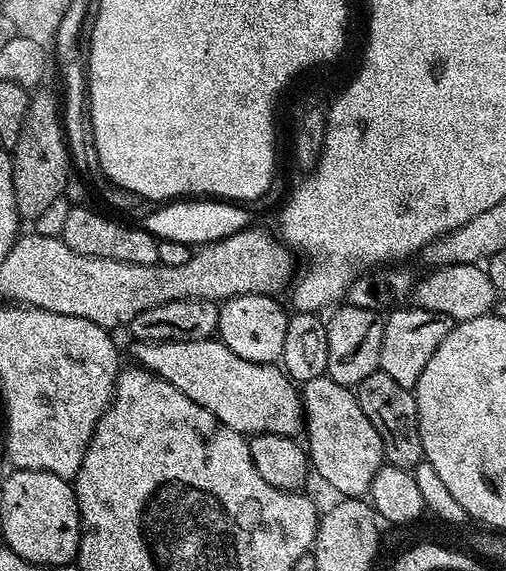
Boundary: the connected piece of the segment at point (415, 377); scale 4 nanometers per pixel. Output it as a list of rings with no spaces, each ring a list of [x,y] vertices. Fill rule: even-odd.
[[[399,307],[387,312],[384,317],[384,339],[380,343],[379,370],[388,374],[391,379],[396,379],[400,387],[413,390],[420,379],[420,371],[424,371],[428,359],[432,359],[436,347],[440,347],[455,324],[448,315],[413,307]]]

